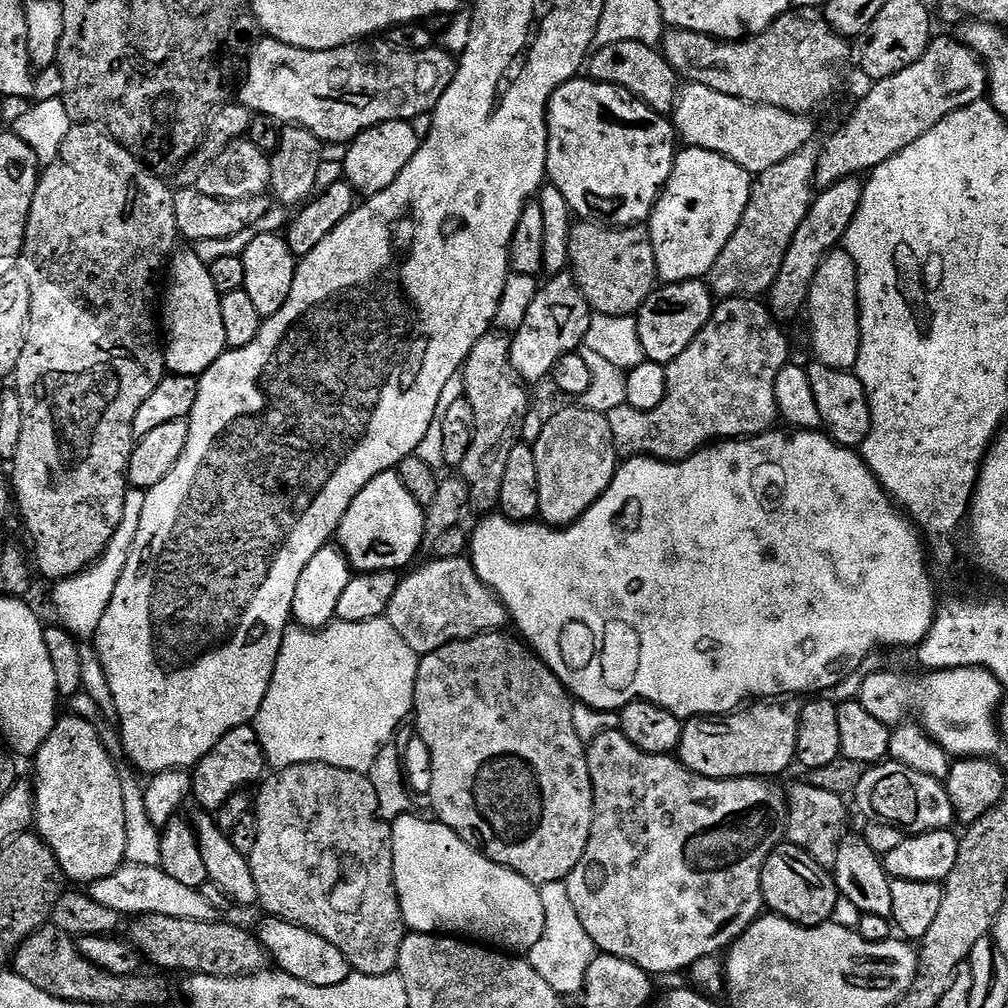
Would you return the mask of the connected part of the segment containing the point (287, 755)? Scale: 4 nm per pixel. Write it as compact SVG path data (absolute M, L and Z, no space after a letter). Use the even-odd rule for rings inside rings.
M384 616L374 618L370 622L342 622L336 620L331 624L327 624L325 628L301 628L299 626L290 626L284 631L282 638L282 646L278 654L278 662L274 666L274 674L270 678L270 686L266 690L266 698L262 698L262 706L258 710L254 727L260 745L264 751L264 759L269 765L273 764L273 769L279 770L289 768L295 764L325 764L326 766L338 766L342 770L350 770L351 772L368 773L374 766L374 758L378 758L378 754L388 744L393 743L396 731L400 728L400 723L404 719L411 717L414 712L414 686L418 678L418 666L420 665L420 657L416 655L414 650L410 650L410 646L406 646L406 638L402 638L402 634L398 634L398 630L394 630L394 626Z

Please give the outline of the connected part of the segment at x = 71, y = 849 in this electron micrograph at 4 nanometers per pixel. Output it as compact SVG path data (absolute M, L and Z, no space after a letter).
M61 715L50 736L36 752L35 823L40 839L45 840L56 856L69 881L91 886L96 880L114 874L126 863L126 806L122 802L120 768L112 761L106 745L100 741L100 732L80 716Z

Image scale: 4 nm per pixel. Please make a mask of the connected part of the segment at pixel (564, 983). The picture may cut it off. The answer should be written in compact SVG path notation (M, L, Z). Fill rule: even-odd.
M567 881L546 883L539 887L542 898L542 910L546 921L542 937L528 953L529 964L534 966L538 974L550 983L557 995L581 993L584 988L586 970L596 955L596 947L586 928L582 926L571 905Z

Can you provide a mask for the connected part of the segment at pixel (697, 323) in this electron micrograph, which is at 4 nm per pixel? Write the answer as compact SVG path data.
M703 279L684 280L680 284L664 284L657 287L646 298L646 302L636 313L638 338L641 340L645 357L667 366L706 326L712 317L714 293Z

